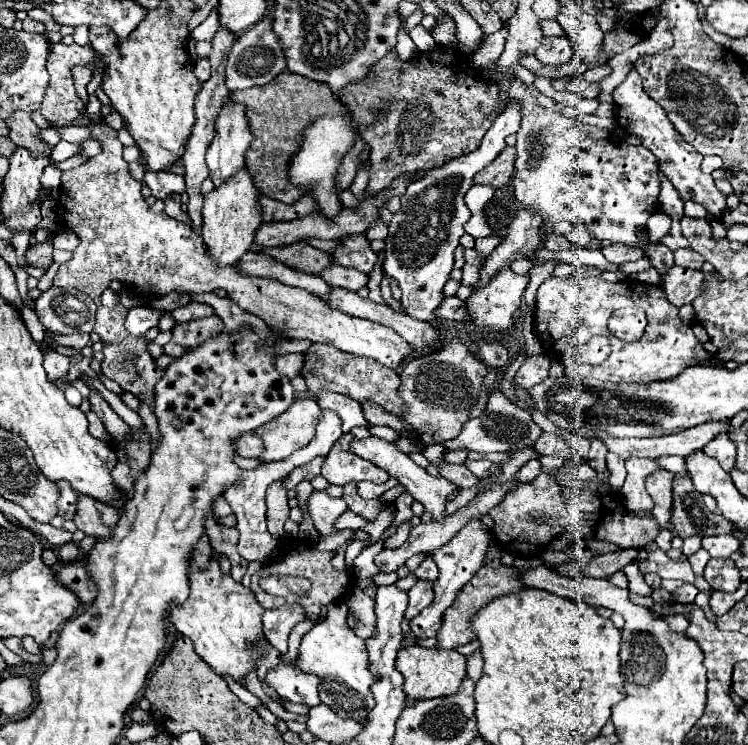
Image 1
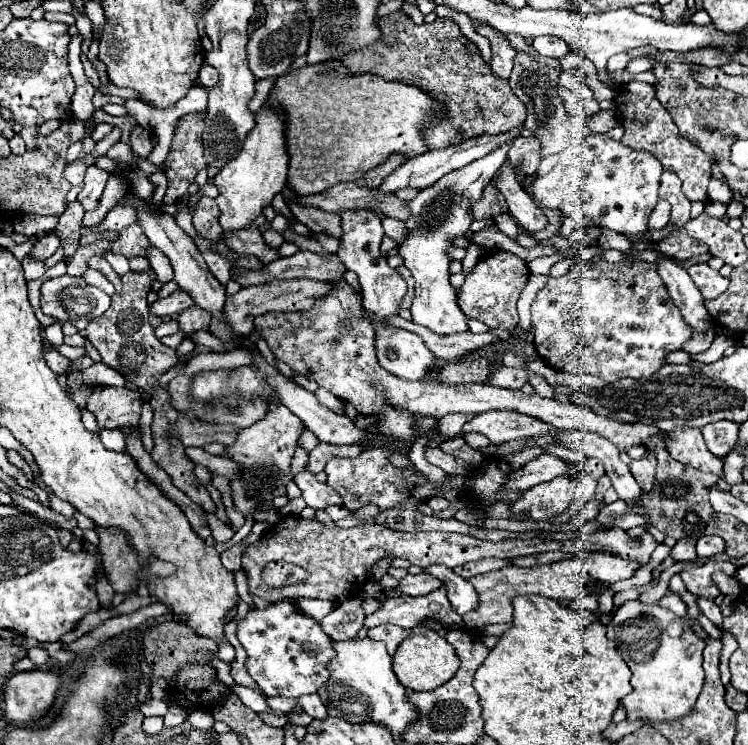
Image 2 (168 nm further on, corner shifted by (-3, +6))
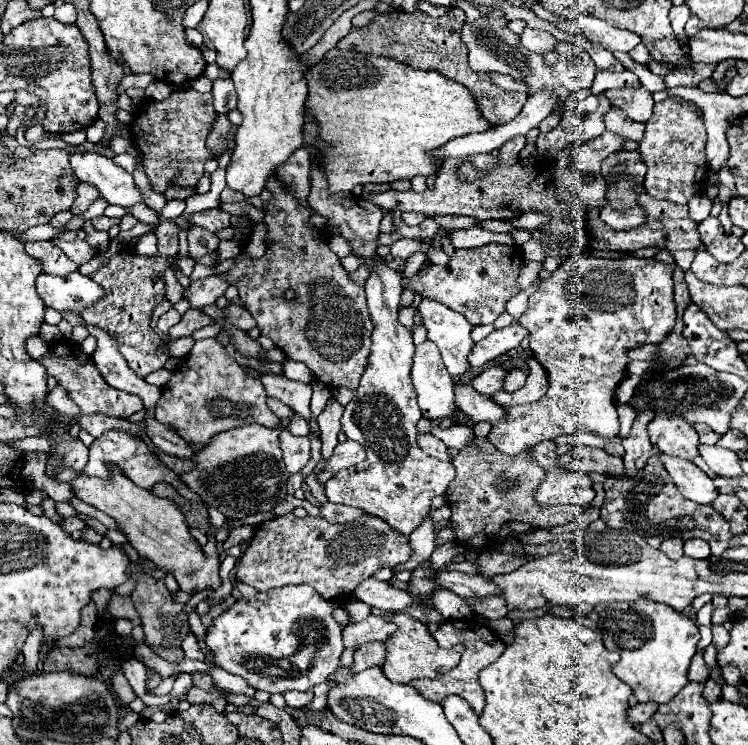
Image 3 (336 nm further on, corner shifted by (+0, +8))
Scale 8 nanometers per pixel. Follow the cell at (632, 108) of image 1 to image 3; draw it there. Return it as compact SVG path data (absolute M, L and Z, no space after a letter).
M668 98L664 102L654 104L654 112L646 122L646 130L642 140L638 140L638 154L648 166L644 188L654 198L674 200L676 204L688 204L702 186L708 176L706 162L706 130L698 116L698 108L690 102L678 102Z

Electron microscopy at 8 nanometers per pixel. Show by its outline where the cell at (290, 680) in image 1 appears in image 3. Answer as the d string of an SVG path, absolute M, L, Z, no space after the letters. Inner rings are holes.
M282 586L266 594L256 594L254 598L236 600L224 614L220 614L206 634L206 644L214 652L214 664L246 678L250 686L264 692L288 692L288 690L312 690L316 684L326 682L330 674L340 666L340 656L344 652L342 644L342 626L332 618L332 610L338 608L338 602L324 600L310 586ZM314 640L314 642L308 642ZM314 644L314 650L306 646Z

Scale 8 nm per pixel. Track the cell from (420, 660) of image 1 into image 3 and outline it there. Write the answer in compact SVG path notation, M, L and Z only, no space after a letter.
M400 612L396 616L390 616L388 620L398 624L398 632L394 636L390 636L386 640L388 646L388 656L386 662L382 666L384 674L392 680L392 682L400 682L400 684L410 684L412 680L418 678L440 678L446 672L450 672L456 664L459 663L462 653L465 648L462 644L458 644L453 650L444 650L438 646L438 642L434 640L434 636L430 634L430 630L418 622L416 618Z

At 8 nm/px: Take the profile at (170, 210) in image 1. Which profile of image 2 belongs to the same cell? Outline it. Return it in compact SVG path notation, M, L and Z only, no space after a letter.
M193 112L179 118L169 154L163 162L163 170L169 178L169 188L163 198L165 204L175 204L177 198L183 196L187 188L195 182L197 172L207 166L201 142L203 130L205 112Z

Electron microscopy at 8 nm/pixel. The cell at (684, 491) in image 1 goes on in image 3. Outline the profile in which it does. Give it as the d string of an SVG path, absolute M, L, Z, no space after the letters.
M652 456L646 468L638 472L638 476L626 480L606 478L604 490L606 498L600 510L602 512L600 518L610 528L624 528L624 530L642 532L644 536L660 536L660 538L670 538L670 536L678 536L682 540L704 538L710 544L714 556L720 556L728 548L728 542L732 538L728 520L720 512L714 512L712 506L702 506L694 504L692 500L686 500L678 492L676 484L670 480L670 474L666 472L658 456Z

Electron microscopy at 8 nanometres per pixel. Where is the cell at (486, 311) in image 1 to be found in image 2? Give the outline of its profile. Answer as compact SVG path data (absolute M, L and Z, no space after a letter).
M493 250L479 258L479 262L471 268L471 272L465 274L465 282L457 292L457 304L465 312L467 318L481 320L489 328L505 328L513 330L519 322L517 316L517 298L521 290L525 288L529 278L527 262L523 262L519 256L505 252L505 250Z

